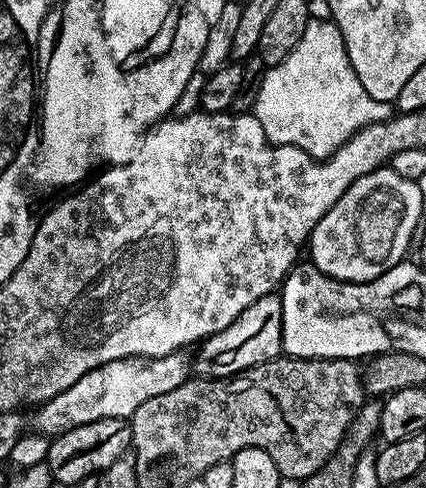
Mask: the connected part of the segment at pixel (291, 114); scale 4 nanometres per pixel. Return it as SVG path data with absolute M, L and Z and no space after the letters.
M313 16L298 47L282 63L265 68L254 116L271 145L293 145L311 157L333 157L360 129L393 116L391 101L374 99L362 87L348 58L342 31L330 19Z

